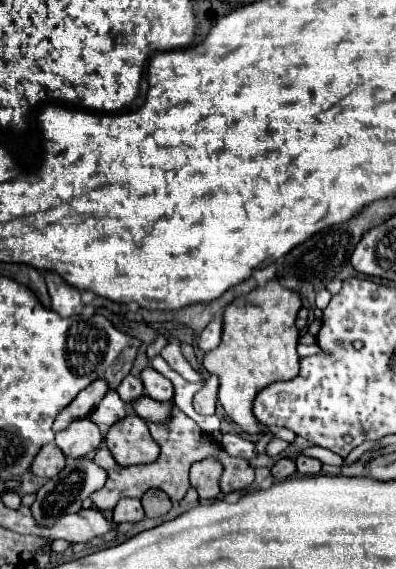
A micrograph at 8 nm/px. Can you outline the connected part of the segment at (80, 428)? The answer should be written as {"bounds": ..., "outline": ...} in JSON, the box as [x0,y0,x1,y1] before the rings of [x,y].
{"bounds":[55,417,101,459],"outline":[[[89,417],[75,419],[67,429],[55,435],[55,445],[73,459],[91,455],[101,445],[101,441],[101,431]]]}

